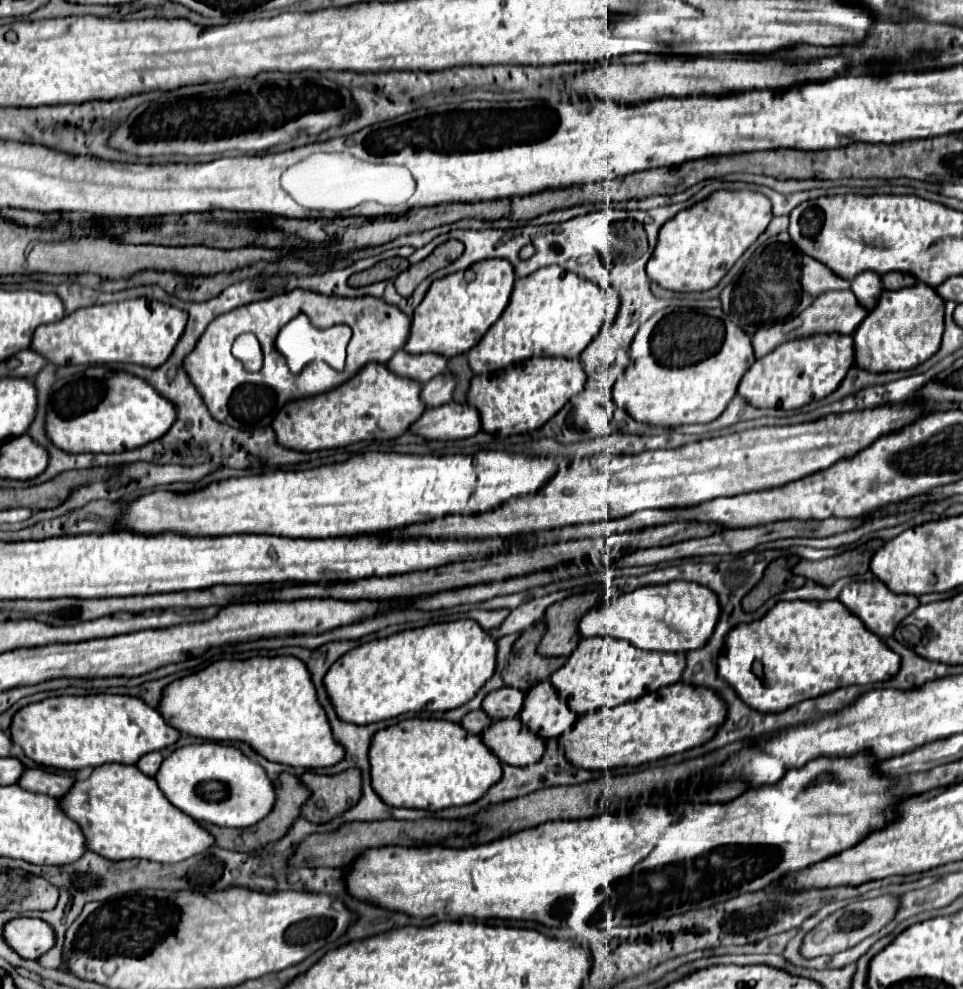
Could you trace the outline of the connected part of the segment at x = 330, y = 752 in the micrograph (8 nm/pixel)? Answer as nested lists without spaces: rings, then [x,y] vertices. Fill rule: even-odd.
[[[295,656],[213,662],[201,672],[167,684],[157,710],[181,734],[245,742],[267,760],[295,768],[333,766],[345,756],[331,736],[309,670]]]

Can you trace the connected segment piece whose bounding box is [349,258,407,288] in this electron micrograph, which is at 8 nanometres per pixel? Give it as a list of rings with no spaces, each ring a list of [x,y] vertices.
[[[391,258],[391,260],[383,260],[379,264],[375,264],[369,270],[357,272],[349,278],[349,286],[359,288],[359,286],[367,286],[373,282],[383,282],[383,280],[391,280],[395,278],[399,272],[403,272],[407,268],[407,260],[403,258]]]

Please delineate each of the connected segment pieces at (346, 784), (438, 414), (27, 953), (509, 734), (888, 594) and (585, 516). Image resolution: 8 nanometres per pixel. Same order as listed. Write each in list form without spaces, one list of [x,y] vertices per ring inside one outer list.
[[[355,768],[333,776],[305,772],[299,776],[299,780],[311,792],[303,816],[315,824],[329,822],[331,818],[349,810],[361,798],[361,778],[359,774],[355,776]]]
[[[447,402],[437,408],[425,410],[409,428],[425,440],[461,440],[479,432],[479,414],[469,404]]]
[[[37,918],[9,920],[5,924],[3,938],[11,950],[15,950],[21,958],[29,958],[29,960],[39,958],[55,942],[55,934],[51,926]]]
[[[505,718],[505,720],[491,722],[481,732],[481,740],[485,742],[485,746],[489,746],[493,752],[497,752],[497,758],[501,762],[511,764],[511,766],[529,766],[533,762],[539,762],[545,754],[545,742],[539,736],[535,736],[533,732],[529,732],[527,726],[523,726],[519,718]]]
[[[873,578],[873,580],[861,580],[861,582],[853,582],[849,586],[845,586],[837,598],[851,614],[855,614],[857,618],[861,618],[861,622],[879,636],[891,636],[895,626],[907,616],[911,614],[917,606],[919,600],[915,596],[909,594],[895,594],[891,592],[881,580]]]
[[[905,400],[905,402],[887,402],[879,404],[875,408],[865,410],[851,410],[841,414],[827,414],[813,422],[803,422],[801,426],[763,426],[763,428],[751,428],[719,438],[699,440],[691,442],[673,450],[647,450],[641,454],[623,454],[615,456],[609,464],[601,468],[591,468],[589,458],[573,460],[571,464],[557,474],[557,478],[551,478],[545,482],[545,490],[537,490],[537,494],[525,494],[525,498],[513,498],[513,502],[505,502],[505,506],[499,506],[497,510],[489,510],[489,514],[471,514],[471,516],[445,516],[435,518],[433,522],[407,526],[405,530],[387,530],[381,532],[381,538],[385,534],[429,534],[429,538],[511,538],[519,534],[529,532],[541,532],[541,530],[553,530],[561,526],[571,524],[585,524],[585,522],[599,522],[607,518],[623,518],[637,510],[645,508],[687,508],[695,506],[713,498],[721,496],[737,496],[753,490],[769,490],[777,488],[795,480],[801,480],[817,470],[825,470],[833,466],[833,462],[839,462],[841,458],[851,458],[851,454],[857,454],[865,446],[871,446],[877,438],[891,434],[895,430],[901,430],[907,424],[913,424],[925,416],[925,402],[923,400]]]

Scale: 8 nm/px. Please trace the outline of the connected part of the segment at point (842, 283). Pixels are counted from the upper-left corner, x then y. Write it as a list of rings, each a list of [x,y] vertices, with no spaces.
[[[805,256],[801,258],[801,294],[809,294],[809,298],[817,298],[827,290],[847,290],[849,280],[837,276],[821,262]]]

